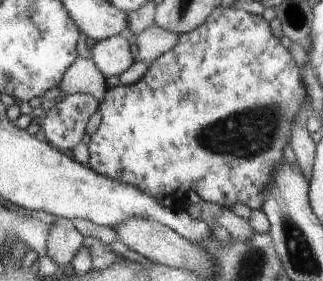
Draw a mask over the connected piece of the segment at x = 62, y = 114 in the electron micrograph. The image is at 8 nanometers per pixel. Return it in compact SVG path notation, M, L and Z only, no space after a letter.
M91 94L66 95L64 99L59 99L49 105L45 111L45 116L40 120L45 137L51 144L55 144L57 149L75 150L81 140L85 138L85 130L93 114L99 111L100 102Z

